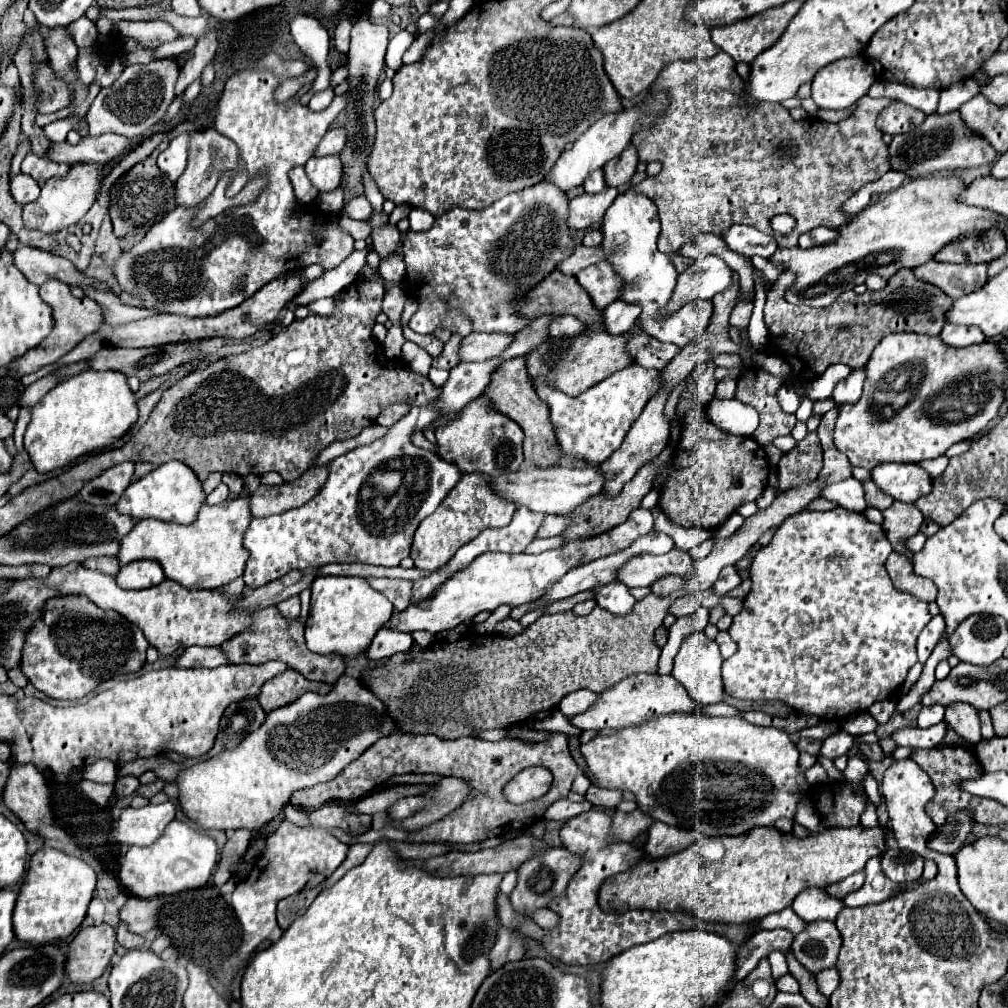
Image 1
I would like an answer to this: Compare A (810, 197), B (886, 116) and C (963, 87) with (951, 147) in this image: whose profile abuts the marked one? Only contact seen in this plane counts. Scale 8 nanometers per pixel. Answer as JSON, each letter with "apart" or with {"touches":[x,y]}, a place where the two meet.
{"A":{"touches":[889,157]},"B":{"touches":[911,130]},"C":{"touches":[946,112]}}

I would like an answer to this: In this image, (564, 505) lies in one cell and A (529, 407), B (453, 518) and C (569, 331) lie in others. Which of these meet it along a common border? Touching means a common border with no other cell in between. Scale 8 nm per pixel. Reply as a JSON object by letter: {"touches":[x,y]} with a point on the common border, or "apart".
{"A":{"touches":[560,467]},"B":{"touches":[499,495]},"C":"apart"}

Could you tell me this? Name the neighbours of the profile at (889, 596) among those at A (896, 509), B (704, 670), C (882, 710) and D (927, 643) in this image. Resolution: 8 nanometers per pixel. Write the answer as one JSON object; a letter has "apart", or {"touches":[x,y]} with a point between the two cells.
{"A":{"touches":[887,538]},"B":{"touches":[721,675]},"C":{"touches":[881,699]},"D":{"touches":[917,637]}}

